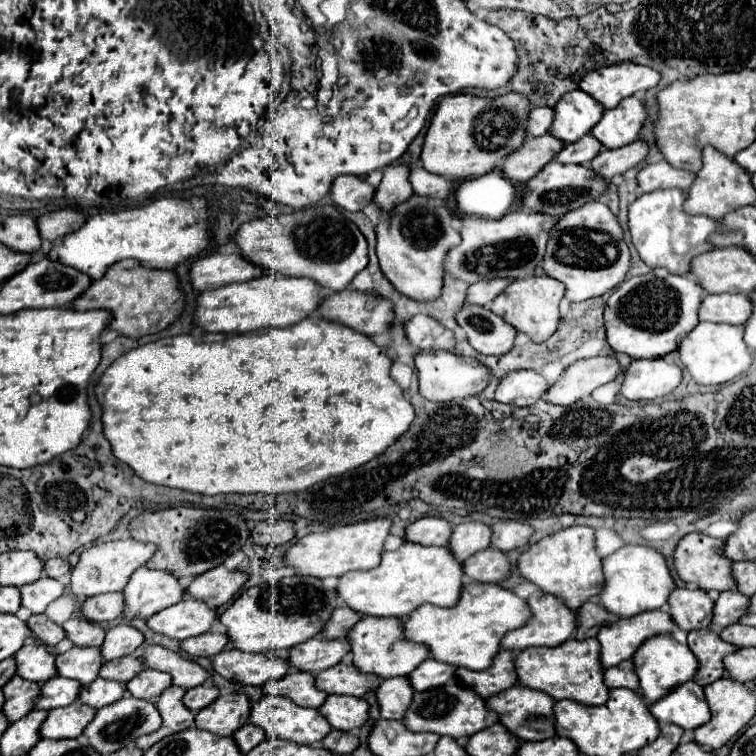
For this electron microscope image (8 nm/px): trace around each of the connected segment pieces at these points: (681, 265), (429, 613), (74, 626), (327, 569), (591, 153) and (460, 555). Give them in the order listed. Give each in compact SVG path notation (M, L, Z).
M663 189L663 191L651 191L635 199L635 203L629 205L629 233L635 249L639 251L643 263L647 263L657 279L665 279L667 275L681 275L691 277L697 281L691 271L689 263L695 255L709 251L713 245L707 241L707 237L719 229L719 223L709 217L693 217L683 213L683 201L685 191L681 189Z
M465 583L461 599L455 607L443 609L435 605L421 605L405 621L405 637L423 643L431 649L433 657L473 671L485 671L493 665L493 659L501 651L501 639L531 619L531 609L525 599L513 591L493 583Z
M73 617L63 623L63 629L65 629L67 637L79 647L89 647L89 645L101 647L103 639L105 639L105 629L87 619Z
M371 519L371 521L359 521L355 525L345 525L345 527L335 527L325 533L311 533L299 539L287 553L285 553L285 563L291 567L297 567L299 573L311 575L311 577L341 577L347 571L355 569L371 569L379 565L381 553L383 553L383 543L385 537L389 535L391 529L391 519Z
M585 135L583 139L575 143L567 143L557 155L557 163L577 163L577 165L589 165L591 159L601 151L599 141L595 141L591 135Z
M473 521L473 523L461 523L453 529L449 549L455 553L457 561L465 561L473 553L487 549L491 545L491 525Z

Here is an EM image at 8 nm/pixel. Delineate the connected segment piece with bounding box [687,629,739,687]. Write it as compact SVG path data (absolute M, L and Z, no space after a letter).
M711 629L691 631L689 637L687 637L687 643L689 643L689 649L697 655L699 663L701 663L699 673L693 679L701 687L705 687L705 685L721 679L727 673L725 667L723 667L723 657L739 651L739 647L723 641Z

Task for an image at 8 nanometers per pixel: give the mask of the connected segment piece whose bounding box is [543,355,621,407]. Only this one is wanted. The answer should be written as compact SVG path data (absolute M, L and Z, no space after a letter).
M589 357L571 363L559 381L545 391L543 399L553 405L571 405L593 389L611 383L621 373L619 363L613 357Z

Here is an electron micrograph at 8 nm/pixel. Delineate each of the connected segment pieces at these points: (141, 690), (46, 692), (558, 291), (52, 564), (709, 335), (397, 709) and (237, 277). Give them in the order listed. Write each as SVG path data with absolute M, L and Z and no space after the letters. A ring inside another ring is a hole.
M143 669L137 677L133 677L129 683L125 683L127 691L133 697L139 699L147 699L147 701L157 701L161 697L161 693L171 685L171 675L163 673L163 671L151 671L151 669Z
M57 675L51 681L43 683L41 699L35 705L37 705L37 709L47 709L47 711L51 711L55 707L67 707L73 701L77 701L79 689L81 689L79 681L71 681L67 677Z
M533 275L533 277L527 277L527 279L511 281L507 285L507 289L493 299L491 311L501 315L517 331L527 333L531 341L541 343L541 341L549 339L559 325L559 301L563 299L563 295L565 295L563 283L559 283L559 281L555 281L547 275L543 275L543 277Z
M51 559L45 563L47 575L57 575L57 579L65 579L65 575L71 571L67 559Z
M699 323L677 349L681 363L699 385L723 385L743 375L751 365L751 349L743 341L743 327L723 323Z
M409 677L385 679L377 689L381 715L385 719L403 719L413 703L413 685Z
M211 253L207 257L197 259L191 265L189 281L193 289L207 291L207 289L223 287L227 283L247 281L257 275L261 275L261 269L247 263L247 259L243 259L239 253L233 253L233 255Z

